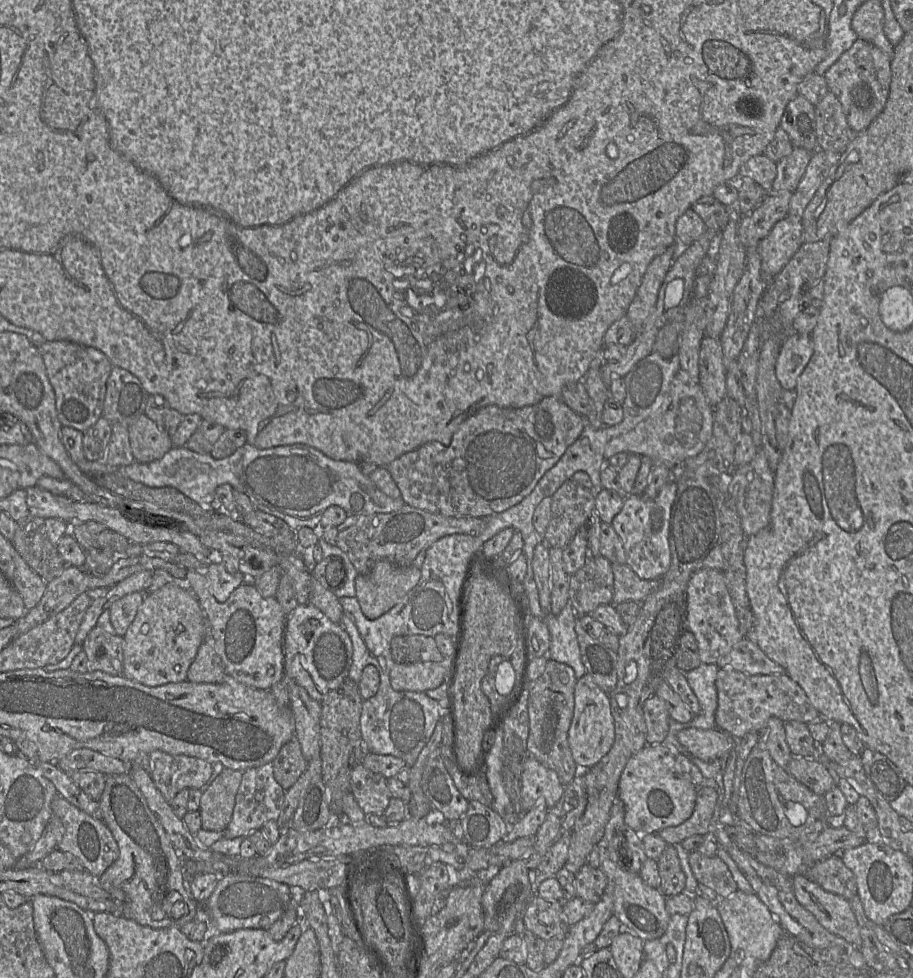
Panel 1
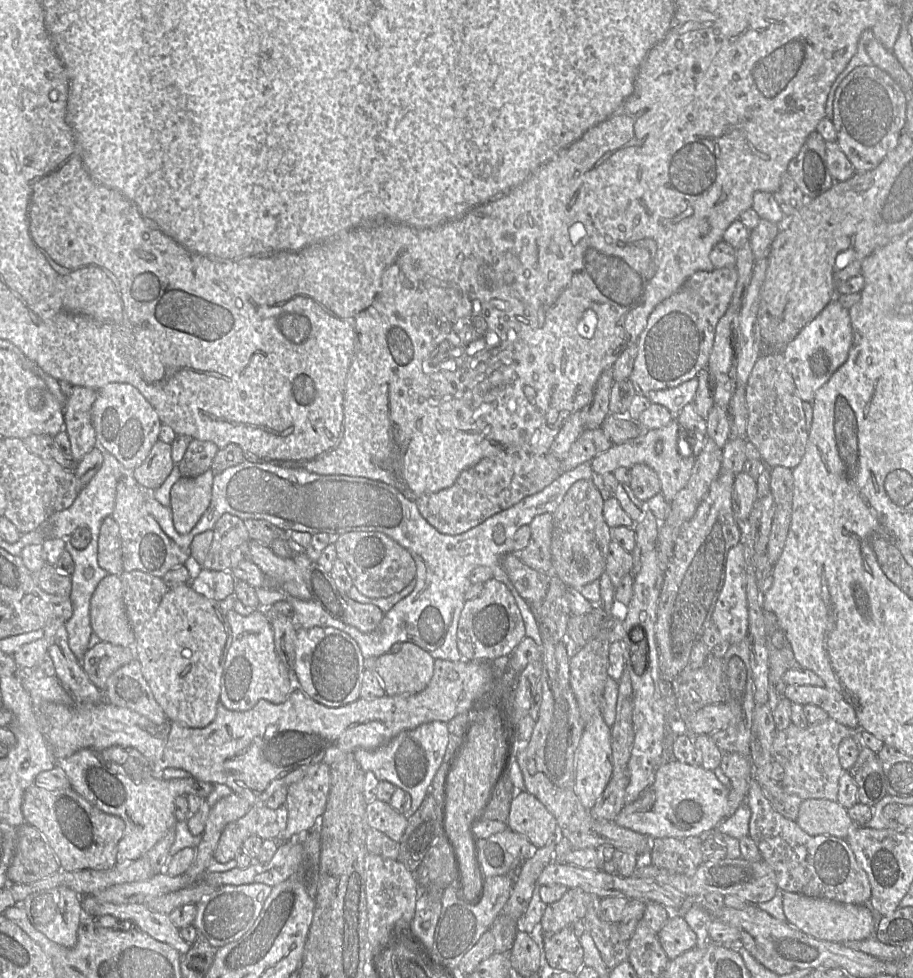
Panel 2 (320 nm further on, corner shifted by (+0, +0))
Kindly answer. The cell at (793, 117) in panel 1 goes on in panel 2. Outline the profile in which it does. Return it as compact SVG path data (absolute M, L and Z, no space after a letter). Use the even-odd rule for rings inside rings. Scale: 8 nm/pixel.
M817 130L809 134L799 153L791 159L787 172L806 200L816 198L834 185L827 166L825 140Z

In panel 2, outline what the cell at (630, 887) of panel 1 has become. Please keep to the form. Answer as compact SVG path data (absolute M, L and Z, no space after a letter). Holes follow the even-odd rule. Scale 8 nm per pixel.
M672 915L657 934L668 959L674 960L696 947L697 936L685 922L684 917Z

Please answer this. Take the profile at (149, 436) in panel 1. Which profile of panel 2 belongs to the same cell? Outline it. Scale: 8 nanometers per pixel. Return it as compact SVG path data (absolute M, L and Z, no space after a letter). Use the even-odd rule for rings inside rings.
M161 440L155 442L143 463L132 472L137 483L146 490L159 488L174 467L171 453L170 444Z

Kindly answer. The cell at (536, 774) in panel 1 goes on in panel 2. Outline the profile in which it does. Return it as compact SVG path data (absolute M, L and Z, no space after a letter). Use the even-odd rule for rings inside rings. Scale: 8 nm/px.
M527 791L512 799L506 824L511 831L525 836L535 849L544 847L560 834L554 816Z

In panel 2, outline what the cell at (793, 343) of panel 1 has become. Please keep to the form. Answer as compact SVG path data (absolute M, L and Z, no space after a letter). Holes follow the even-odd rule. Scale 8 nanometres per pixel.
M835 298L783 349L786 366L802 401L812 403L815 392L847 360L853 341L849 310Z

